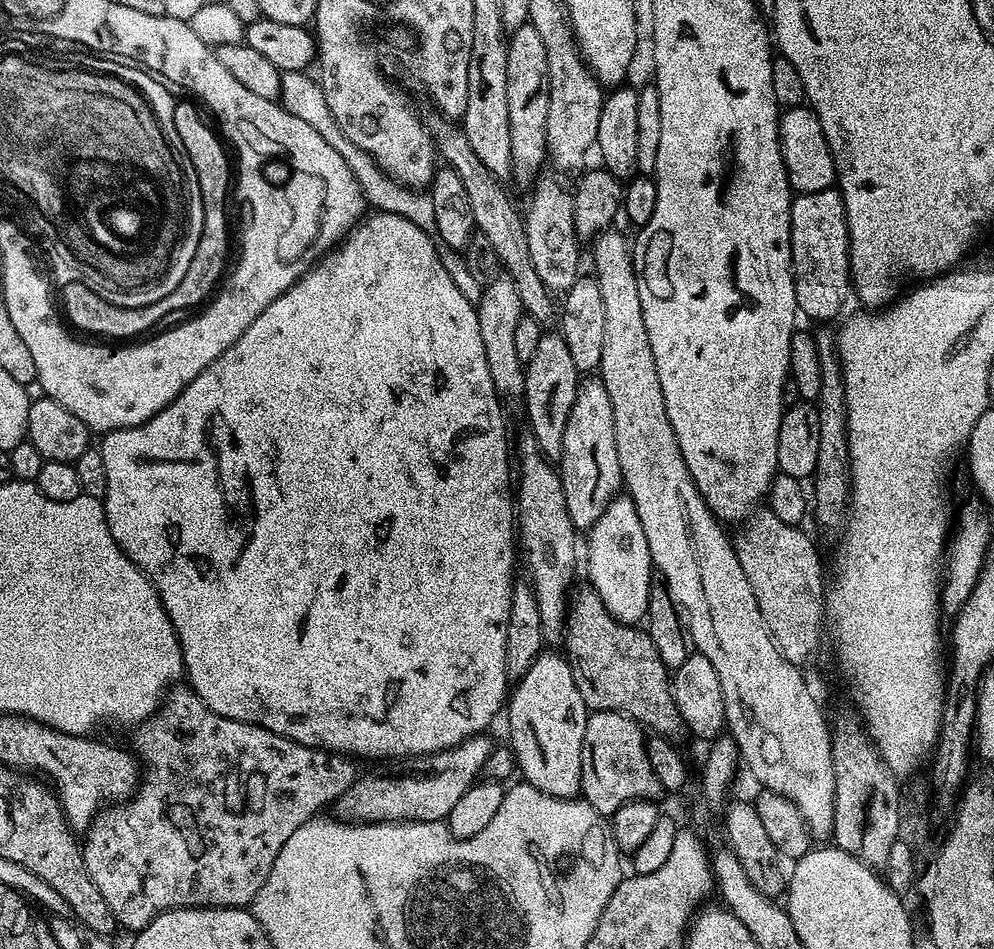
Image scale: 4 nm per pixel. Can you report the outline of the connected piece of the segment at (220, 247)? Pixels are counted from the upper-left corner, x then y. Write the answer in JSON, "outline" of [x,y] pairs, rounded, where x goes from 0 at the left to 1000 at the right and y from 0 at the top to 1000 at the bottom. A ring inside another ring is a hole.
{"outline":[[[178,109],[177,115],[173,119],[175,120],[175,137],[179,137],[179,145],[183,145],[183,154],[195,175],[195,183],[199,183],[199,200],[203,200],[205,241],[203,251],[199,255],[199,263],[195,263],[195,273],[191,275],[187,289],[183,289],[183,297],[179,297],[177,302],[172,303],[159,318],[142,325],[115,322],[111,318],[107,318],[107,314],[95,310],[95,306],[91,306],[84,295],[68,295],[65,303],[61,306],[60,312],[58,308],[58,316],[62,321],[62,329],[67,340],[77,351],[94,350],[97,353],[94,355],[97,356],[114,354],[117,357],[114,359],[129,360],[134,356],[141,356],[152,351],[158,345],[156,341],[160,337],[167,336],[172,329],[181,329],[184,325],[194,323],[193,326],[196,326],[198,322],[204,321],[218,307],[219,300],[226,290],[227,279],[230,277],[228,211],[229,207],[231,211],[231,164],[230,161],[229,164],[225,161],[226,153],[223,151],[222,144],[218,142],[215,135],[215,140],[213,140],[212,133],[201,123],[202,115],[196,109],[193,110]]]}

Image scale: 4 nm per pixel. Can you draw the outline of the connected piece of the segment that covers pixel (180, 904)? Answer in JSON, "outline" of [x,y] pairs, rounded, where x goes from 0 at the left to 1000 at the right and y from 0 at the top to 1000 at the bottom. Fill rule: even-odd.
{"outline":[[[174,724],[168,730],[167,737],[161,745],[158,746],[157,751],[136,764],[137,788],[135,787],[135,796],[143,806],[143,817],[137,832],[124,845],[102,850],[97,861],[93,863],[93,869],[82,885],[85,911],[95,934],[99,934],[99,942],[103,942],[103,946],[107,946],[107,955],[112,968],[118,969],[125,978],[133,978],[132,980],[143,979],[164,961],[170,961],[176,957],[248,958],[260,942],[260,938],[264,938],[264,929],[268,929],[268,925],[276,913],[276,904],[280,904],[280,896],[284,896],[288,883],[292,883],[292,879],[296,879],[296,875],[300,875],[300,870],[315,863],[321,857],[318,855],[325,847],[331,846],[330,848],[333,848],[341,843],[342,839],[358,823],[360,817],[359,802],[355,798],[341,792],[329,793],[325,788],[313,788],[307,784],[301,784],[280,774],[279,771],[268,769],[263,763],[248,763],[247,761],[239,761],[235,757],[227,757],[223,752],[215,752],[215,748],[211,748],[211,744],[207,744],[207,740],[203,740],[203,736],[198,729],[193,728],[192,724],[184,724]]]}

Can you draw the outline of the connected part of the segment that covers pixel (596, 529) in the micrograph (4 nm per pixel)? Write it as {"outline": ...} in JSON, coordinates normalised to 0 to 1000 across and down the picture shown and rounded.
{"outline":[[[630,521],[621,522],[606,537],[602,550],[591,557],[593,616],[606,630],[611,645],[627,658],[641,659],[652,645],[653,617],[656,612],[656,589],[650,563],[646,563],[646,550],[642,550],[642,537]]]}

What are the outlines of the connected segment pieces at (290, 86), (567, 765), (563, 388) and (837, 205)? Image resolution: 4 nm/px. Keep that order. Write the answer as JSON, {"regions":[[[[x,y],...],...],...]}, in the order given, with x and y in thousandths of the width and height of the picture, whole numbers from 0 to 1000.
{"regions":[[[[309,75],[283,76],[281,109],[286,111],[289,118],[296,120],[296,124],[304,124],[304,129],[316,133],[316,137],[320,137],[320,141],[324,141],[324,145],[328,145],[328,150],[332,150],[332,154],[336,154],[340,158],[340,162],[344,162],[348,175],[352,175],[352,179],[358,184],[358,190],[362,194],[362,201],[366,203],[367,212],[375,220],[400,226],[404,230],[414,232],[428,242],[438,241],[437,213],[434,205],[423,200],[408,198],[406,195],[393,190],[374,170],[374,165],[367,162],[360,154],[356,154],[356,150],[352,150],[352,145],[345,143],[342,140],[342,134],[336,129],[336,120],[332,120],[332,112],[328,112],[328,103],[324,99],[321,87],[315,81],[313,84],[310,79]]],[[[544,686],[533,706],[521,713],[509,738],[509,754],[511,750],[511,776],[522,817],[557,841],[573,843],[585,838],[586,782],[594,748],[581,731],[570,694],[560,687]]],[[[559,348],[548,349],[541,356],[536,375],[527,384],[525,427],[531,433],[531,447],[535,450],[532,451],[533,457],[538,462],[543,477],[556,487],[562,486],[565,478],[565,456],[569,453],[569,440],[573,438],[573,428],[577,426],[585,399],[566,354]]],[[[838,196],[831,200],[822,202],[807,202],[798,205],[797,216],[795,217],[795,251],[797,252],[797,292],[799,293],[799,306],[801,307],[801,323],[806,330],[809,329],[821,339],[833,339],[837,337],[849,325],[849,315],[855,312],[855,296],[857,294],[857,281],[853,271],[853,235],[851,234],[851,221],[849,220],[849,210],[845,207],[844,197]]]]}

